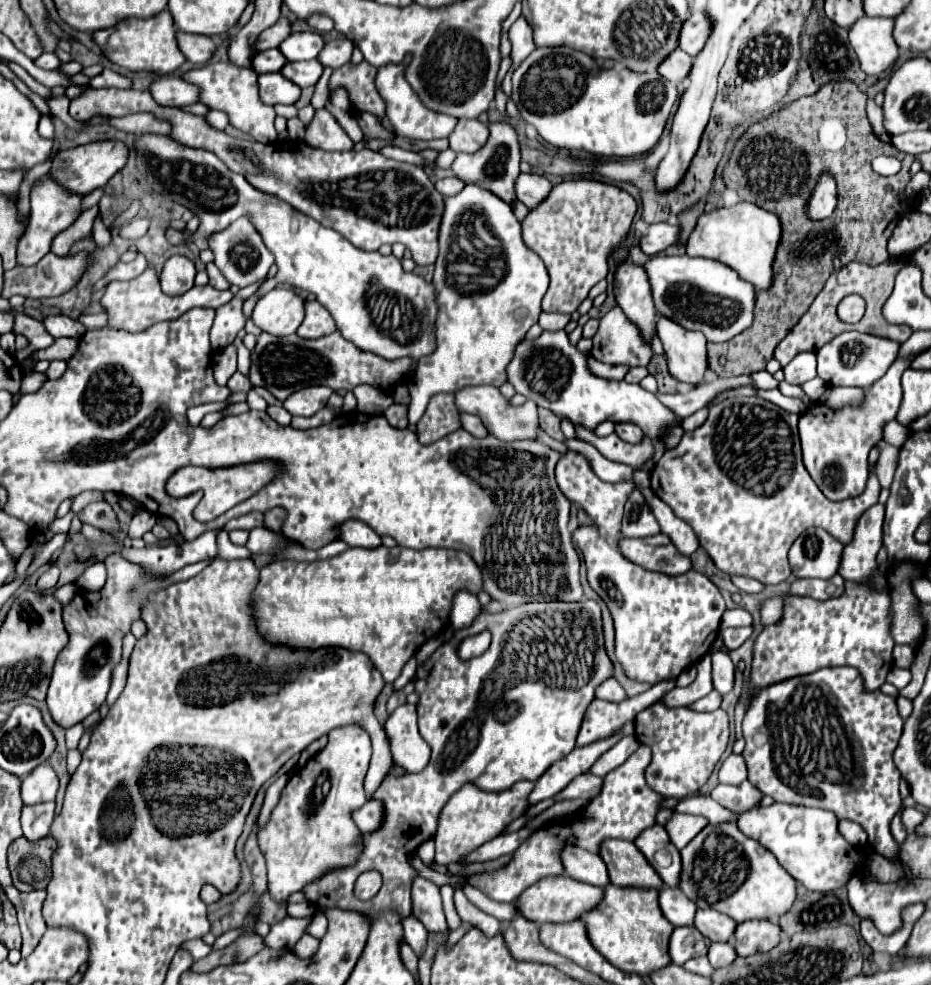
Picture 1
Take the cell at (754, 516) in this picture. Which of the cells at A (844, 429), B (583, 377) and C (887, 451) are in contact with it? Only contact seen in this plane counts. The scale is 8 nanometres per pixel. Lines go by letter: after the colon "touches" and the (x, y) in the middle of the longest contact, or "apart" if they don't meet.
A: touches (814, 480)
B: touches (660, 457)
C: touches (876, 476)

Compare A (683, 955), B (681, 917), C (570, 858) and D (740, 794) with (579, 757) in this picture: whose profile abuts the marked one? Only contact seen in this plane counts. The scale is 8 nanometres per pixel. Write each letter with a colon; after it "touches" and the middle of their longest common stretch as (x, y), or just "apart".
A: apart
B: apart
C: apart
D: apart

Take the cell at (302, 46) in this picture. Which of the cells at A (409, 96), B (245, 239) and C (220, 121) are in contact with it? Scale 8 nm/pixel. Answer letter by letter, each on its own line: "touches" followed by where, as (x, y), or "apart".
A: apart
B: apart
C: apart

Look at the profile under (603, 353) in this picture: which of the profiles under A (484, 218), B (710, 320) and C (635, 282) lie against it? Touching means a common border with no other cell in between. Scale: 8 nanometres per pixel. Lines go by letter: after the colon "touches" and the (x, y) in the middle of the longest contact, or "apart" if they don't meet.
A: apart
B: apart
C: touches (634, 324)

